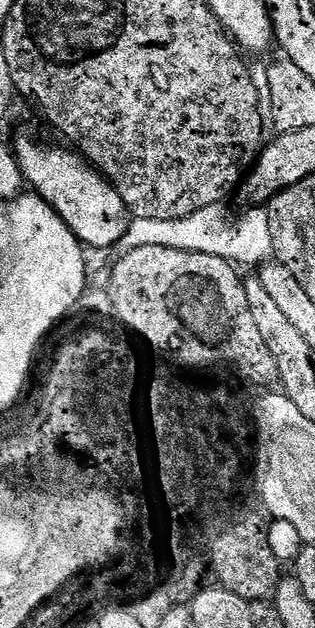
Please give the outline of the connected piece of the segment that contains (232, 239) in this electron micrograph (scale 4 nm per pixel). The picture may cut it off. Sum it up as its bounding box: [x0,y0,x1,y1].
[118,205,273,267]

